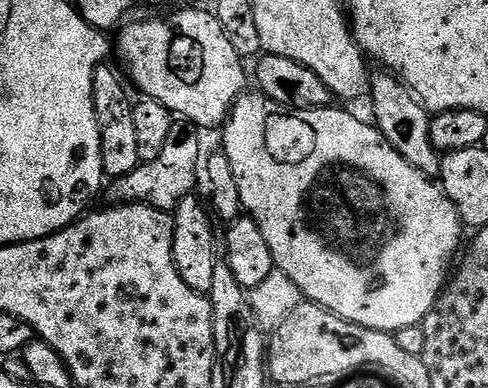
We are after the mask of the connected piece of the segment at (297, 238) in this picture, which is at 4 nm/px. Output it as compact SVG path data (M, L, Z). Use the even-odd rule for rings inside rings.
M250 90L234 103L234 109L231 110L220 135L222 135L220 148L231 163L232 175L239 191L239 202L245 215L253 218L256 226L260 226L260 234L264 234L268 250L272 250L275 269L288 274L288 278L296 282L296 286L309 303L319 304L321 308L336 313L348 322L381 332L395 333L408 326L421 325L432 310L432 306L438 301L438 296L448 279L448 269L459 255L458 243L462 240L462 232L464 233L464 225L458 216L456 206L452 206L437 179L430 179L416 166L409 165L373 123L365 124L360 117L353 116L352 113L345 112L337 106L294 110L272 102L257 90Z

